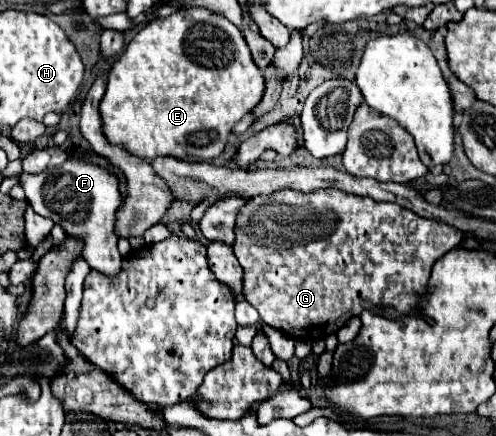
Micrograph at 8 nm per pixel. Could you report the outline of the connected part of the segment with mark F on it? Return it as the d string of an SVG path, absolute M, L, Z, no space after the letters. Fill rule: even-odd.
M67 159L63 165L41 173L23 173L19 177L19 185L35 213L53 219L69 237L83 239L81 255L91 269L107 277L115 277L115 273L119 273L121 255L117 251L115 221L117 211L123 205L123 195L119 191L119 179L109 167L87 159Z

